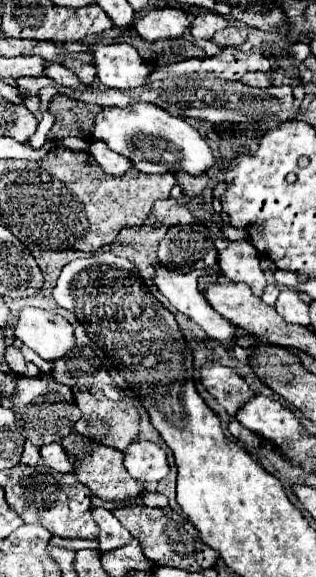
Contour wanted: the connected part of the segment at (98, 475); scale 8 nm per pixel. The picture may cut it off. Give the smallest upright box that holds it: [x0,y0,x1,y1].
[60,432,144,502]

